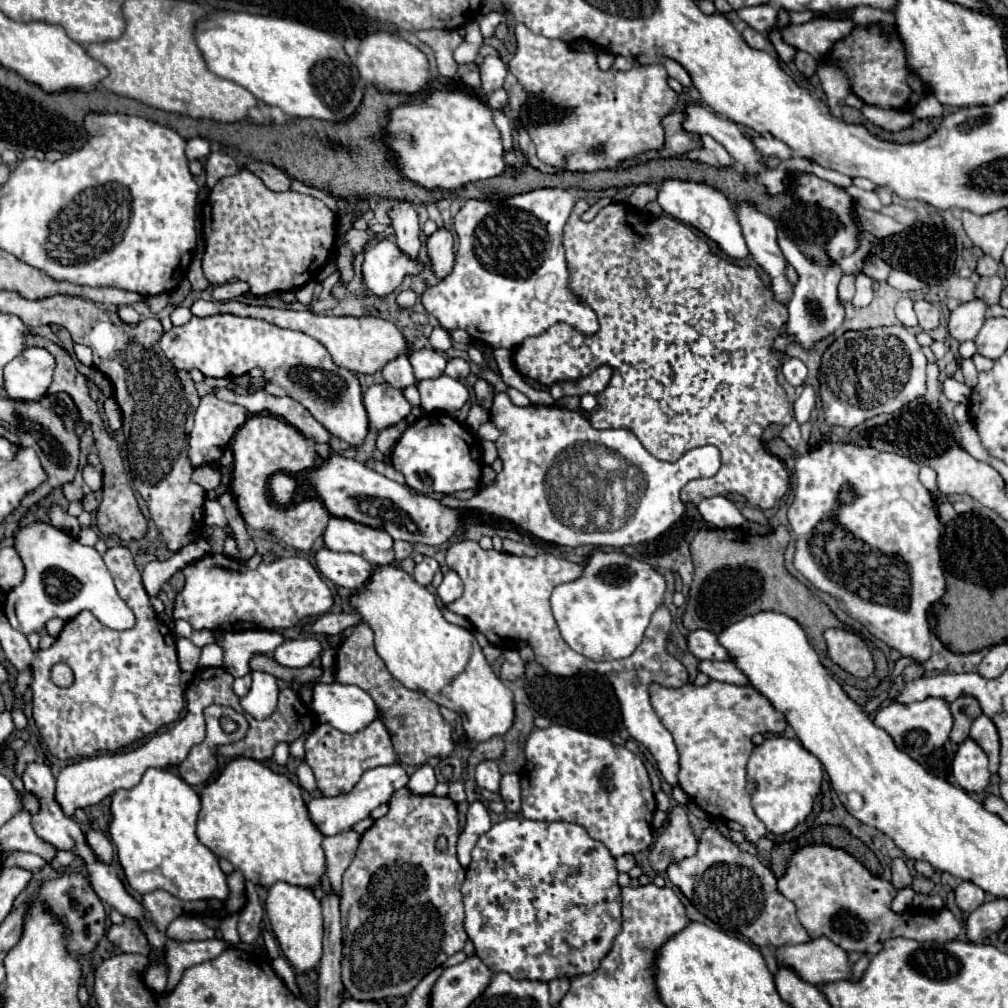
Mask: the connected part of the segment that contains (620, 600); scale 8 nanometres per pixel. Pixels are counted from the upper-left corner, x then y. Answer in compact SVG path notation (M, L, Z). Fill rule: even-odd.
M591 551L583 563L583 575L553 589L551 609L563 641L593 661L623 659L635 651L649 625L653 611L663 605L667 591L663 575L649 563L619 551ZM625 567L629 577L623 583L605 583L603 571Z

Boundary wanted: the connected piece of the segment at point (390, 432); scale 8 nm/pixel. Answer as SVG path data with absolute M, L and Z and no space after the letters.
M395 423L395 425L389 425L389 427L381 429L379 435L377 435L377 449L383 455L389 455L399 437L401 437L401 423Z

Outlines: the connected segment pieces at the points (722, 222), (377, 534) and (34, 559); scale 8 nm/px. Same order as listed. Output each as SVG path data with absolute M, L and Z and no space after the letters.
M665 179L657 185L657 203L661 205L661 209L667 215L703 231L709 239L713 239L723 249L725 255L729 255L733 259L743 259L749 253L745 239L741 235L741 227L739 227L739 221L737 221L737 215L735 215L735 207L727 199L727 195L723 195L719 189L715 189L707 183Z
M329 517L323 531L325 547L331 551L361 555L371 565L395 563L393 539L383 529L373 529L345 517Z
M45 521L23 525L15 533L15 549L23 561L25 577L5 595L3 611L17 631L29 635L45 627L47 619L73 619L79 611L91 611L105 627L129 629L135 625L133 611L123 603L113 585L111 573L95 547L81 545L73 535Z

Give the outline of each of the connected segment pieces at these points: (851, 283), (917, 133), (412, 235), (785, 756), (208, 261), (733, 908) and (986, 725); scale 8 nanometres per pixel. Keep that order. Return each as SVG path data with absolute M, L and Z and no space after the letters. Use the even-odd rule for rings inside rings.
M847 273L841 277L841 283L839 283L839 299L843 303L851 301L853 295L855 295L855 277L857 273Z
M843 119L845 123L857 123L857 125L865 125L867 131L883 141L893 141L893 143L917 143L917 141L925 141L935 129L931 123L925 123L925 121L917 121L913 127L909 129L903 129L899 133L889 133L889 131L883 131L875 125L871 125L867 119Z
M407 199L393 201L393 207L389 209L389 219L391 219L391 227L395 229L399 249L409 257L417 257L421 247L419 241L421 225L419 225L419 213L415 205Z
M769 737L761 747L755 747L749 759L749 791L753 797L755 815L771 833L787 833L811 813L813 799L823 781L821 761L809 753L799 741L785 737Z
M243 168L234 176L223 177L209 193L209 235L205 237L203 273L213 285L221 285L229 279L247 281L253 295L265 295L273 291L295 291L315 279L317 271L331 259L335 247L335 213L329 207L317 203L309 195L295 191L271 191L258 176Z
M705 829L703 835L699 837L697 853L693 857L671 863L667 867L667 877L675 887L683 891L683 895L691 901L691 905L701 915L711 919L729 935L743 935L749 941L753 941L757 947L763 947L763 945L783 947L783 945L797 945L797 943L811 941L809 933L805 931L805 927L799 923L795 915L795 905L777 891L777 877L773 875L773 871L767 865L763 865L757 855L751 855L739 849L737 843L723 837L721 831L717 829Z
M981 715L979 719L975 719L975 723L971 727L971 739L987 753L987 757L989 757L989 771L997 773L1001 741L999 741L999 731L997 731L995 723L987 715Z

